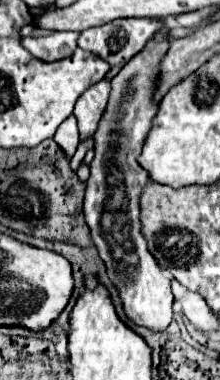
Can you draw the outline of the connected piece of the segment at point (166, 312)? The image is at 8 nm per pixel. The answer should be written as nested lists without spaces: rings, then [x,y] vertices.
[[[162,19],[162,27],[146,41],[144,49],[136,53],[112,79],[108,107],[104,109],[98,129],[94,133],[94,161],[90,163],[90,179],[86,181],[84,215],[92,231],[92,241],[106,263],[108,277],[118,287],[126,315],[148,329],[162,331],[172,321],[172,291],[170,279],[150,253],[140,223],[140,195],[150,181],[148,171],[138,163],[146,135],[158,113],[154,93],[160,79],[160,63],[170,47],[170,27]]]

